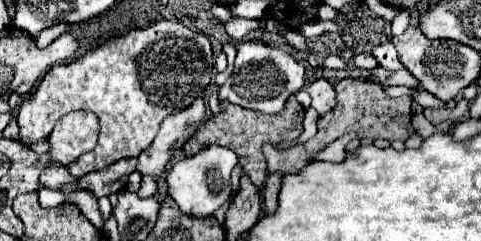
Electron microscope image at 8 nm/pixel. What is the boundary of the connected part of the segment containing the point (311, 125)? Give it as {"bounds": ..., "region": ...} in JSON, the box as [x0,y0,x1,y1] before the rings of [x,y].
{"bounds":[277,107,319,149],"region":[[[309,107],[305,111],[304,119],[303,119],[303,135],[299,137],[299,139],[295,139],[295,141],[289,141],[289,143],[281,143],[281,145],[277,145],[279,149],[289,149],[289,147],[293,147],[293,145],[299,145],[299,143],[305,143],[305,141],[309,141],[313,135],[317,133],[317,121],[319,119],[319,113],[313,109],[313,107]]]}

